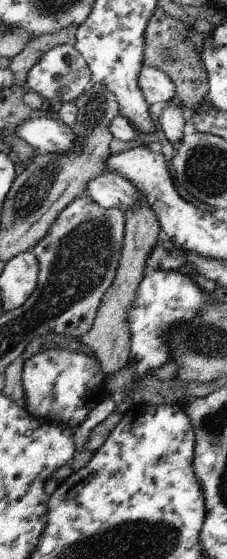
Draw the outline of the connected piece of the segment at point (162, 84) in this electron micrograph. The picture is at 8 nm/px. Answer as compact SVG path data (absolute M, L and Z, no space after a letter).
M142 67L138 83L146 101L151 106L159 102L170 102L173 98L178 97L180 92L170 75L155 67Z

